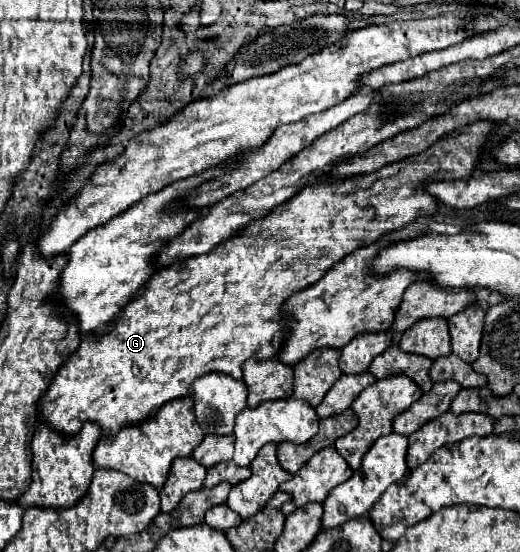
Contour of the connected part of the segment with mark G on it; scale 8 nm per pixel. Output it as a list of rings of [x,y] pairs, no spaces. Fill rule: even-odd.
[[[473,122],[473,124],[467,124],[463,126],[463,132],[461,130],[455,130],[443,138],[437,140],[437,144],[431,144],[427,152],[421,152],[419,156],[411,156],[411,158],[405,158],[401,162],[393,162],[389,166],[383,166],[371,174],[361,174],[361,176],[351,176],[351,178],[345,178],[345,180],[333,180],[333,182],[315,182],[315,184],[309,184],[305,186],[299,194],[295,194],[291,200],[279,204],[277,208],[273,208],[269,214],[265,214],[263,218],[257,218],[257,220],[251,220],[239,234],[223,240],[221,244],[217,244],[211,252],[207,254],[201,254],[201,256],[191,256],[187,260],[181,260],[177,264],[171,264],[171,266],[165,266],[165,268],[159,268],[143,288],[139,288],[139,292],[135,292],[135,298],[131,298],[123,308],[121,312],[109,322],[109,328],[101,334],[85,334],[81,338],[81,344],[79,348],[69,356],[69,360],[65,364],[61,364],[57,376],[53,378],[49,390],[41,396],[37,408],[41,412],[41,418],[45,420],[45,424],[49,424],[51,430],[59,432],[59,434],[65,434],[65,436],[75,436],[79,434],[79,430],[83,428],[85,422],[93,422],[101,428],[101,432],[105,436],[113,436],[117,432],[121,432],[121,428],[125,426],[133,426],[133,424],[141,424],[145,422],[147,418],[151,418],[165,402],[173,400],[173,398],[183,398],[183,396],[191,396],[191,386],[197,378],[201,376],[207,376],[211,372],[221,372],[221,374],[227,374],[227,376],[233,376],[235,380],[241,380],[243,376],[243,364],[245,360],[249,358],[273,358],[281,344],[283,344],[283,324],[281,324],[281,304],[289,298],[289,294],[295,294],[311,284],[315,284],[317,280],[321,280],[321,276],[325,276],[325,272],[337,264],[343,256],[347,256],[349,252],[357,250],[357,248],[365,248],[373,242],[377,242],[385,232],[389,230],[401,230],[403,226],[407,226],[411,220],[415,218],[421,218],[421,216],[431,216],[437,208],[437,200],[433,196],[429,196],[425,192],[425,184],[433,182],[433,180],[457,180],[457,178],[469,178],[471,176],[471,170],[473,166],[477,164],[477,156],[479,156],[479,150],[483,146],[483,142],[487,140],[489,132],[495,128],[493,122]]]

